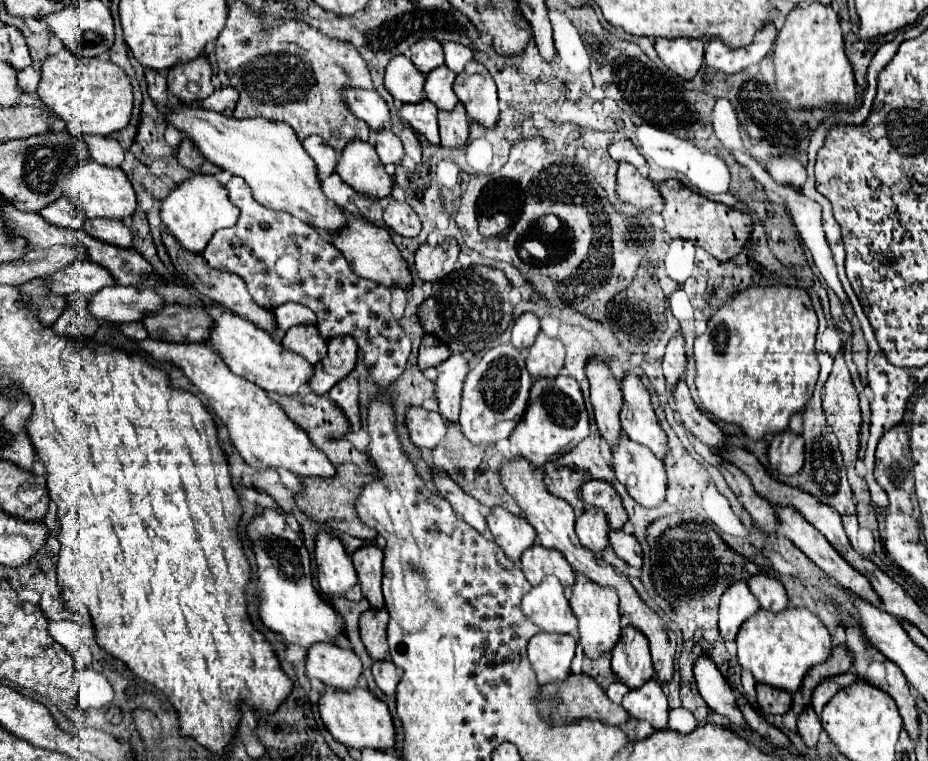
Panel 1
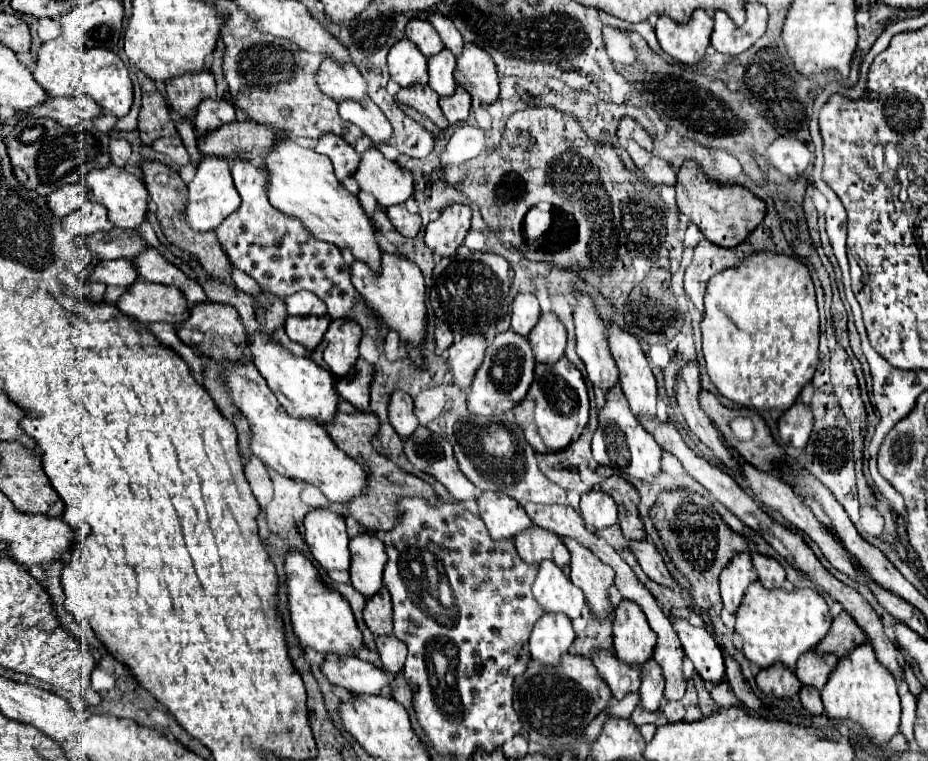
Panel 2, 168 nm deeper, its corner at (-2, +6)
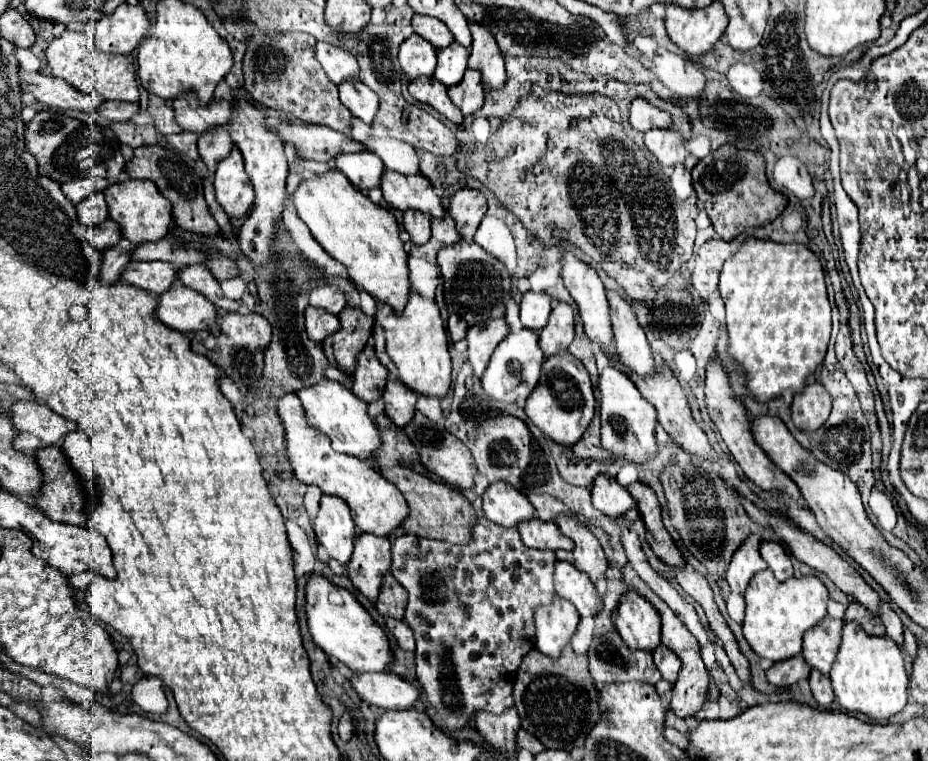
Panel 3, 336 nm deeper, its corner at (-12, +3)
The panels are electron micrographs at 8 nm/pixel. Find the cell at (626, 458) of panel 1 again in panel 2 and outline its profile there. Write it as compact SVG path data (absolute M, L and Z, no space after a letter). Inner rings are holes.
M616 384L606 396L604 406L598 412L598 428L592 436L592 456L602 466L612 466L620 472L626 472L626 476L646 480L650 476L660 474L660 456L662 448L656 444L652 434L644 430L644 426L636 420L636 416L630 412L630 406L624 398L624 392L620 390L620 384Z

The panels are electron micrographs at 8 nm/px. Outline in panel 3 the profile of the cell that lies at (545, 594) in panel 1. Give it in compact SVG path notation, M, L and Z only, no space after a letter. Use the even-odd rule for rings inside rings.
M556 561L554 589L558 597L570 601L576 607L580 617L592 617L600 611L602 601L596 593L596 587L584 573L578 573L578 569L566 561Z

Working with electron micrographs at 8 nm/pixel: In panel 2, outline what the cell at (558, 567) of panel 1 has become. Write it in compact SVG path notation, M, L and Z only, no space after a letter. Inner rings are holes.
M530 526L522 530L514 538L514 546L524 562L542 562L552 560L558 566L570 562L570 552L564 546L562 538L552 534L550 530L540 530L538 526Z

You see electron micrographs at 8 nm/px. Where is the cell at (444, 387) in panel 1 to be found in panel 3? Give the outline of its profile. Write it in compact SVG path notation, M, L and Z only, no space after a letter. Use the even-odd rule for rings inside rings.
M504 319L498 321L486 321L486 325L474 325L468 329L466 341L468 341L468 361L474 369L476 377L482 377L488 361L498 347L500 341L508 335L508 323Z

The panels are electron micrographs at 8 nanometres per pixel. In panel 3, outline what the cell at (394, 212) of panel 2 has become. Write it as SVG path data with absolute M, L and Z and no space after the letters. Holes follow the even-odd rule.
M416 209L404 211L404 227L408 229L410 241L414 245L424 245L432 237L432 233L430 233L430 219L424 213L416 211Z

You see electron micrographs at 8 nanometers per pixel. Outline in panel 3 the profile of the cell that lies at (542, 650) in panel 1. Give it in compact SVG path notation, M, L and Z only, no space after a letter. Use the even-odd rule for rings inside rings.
M560 597L554 599L548 607L538 607L534 613L536 621L536 647L552 657L558 659L562 649L570 643L576 627L580 623L578 611Z

